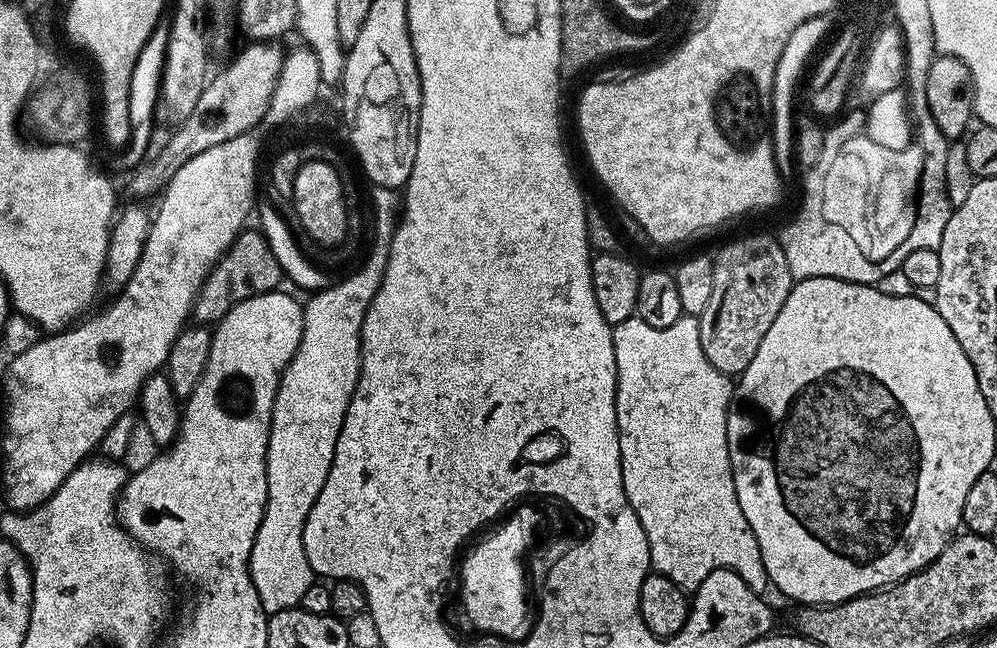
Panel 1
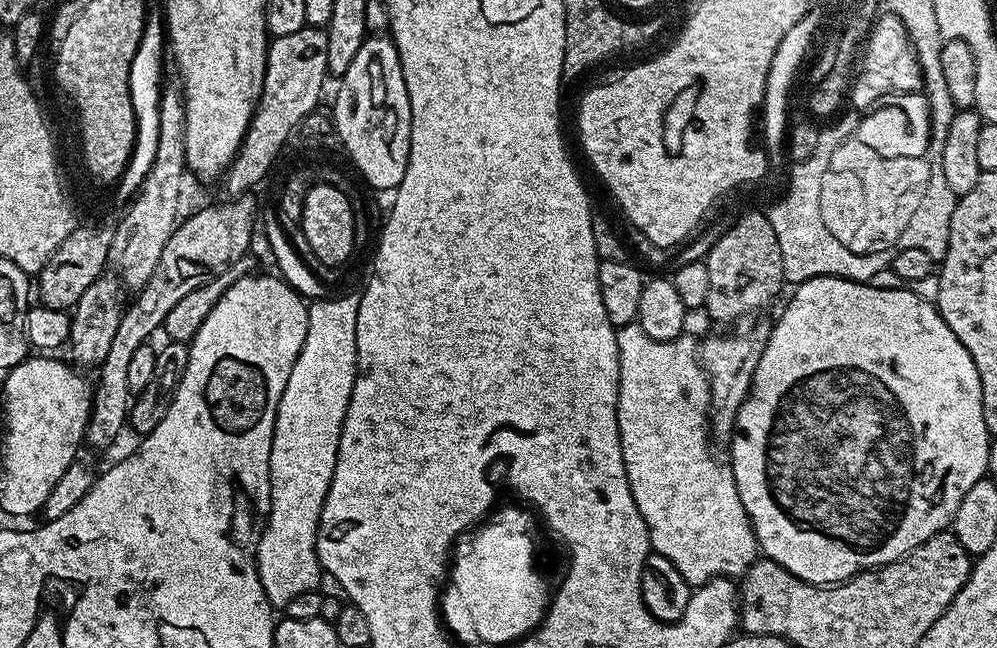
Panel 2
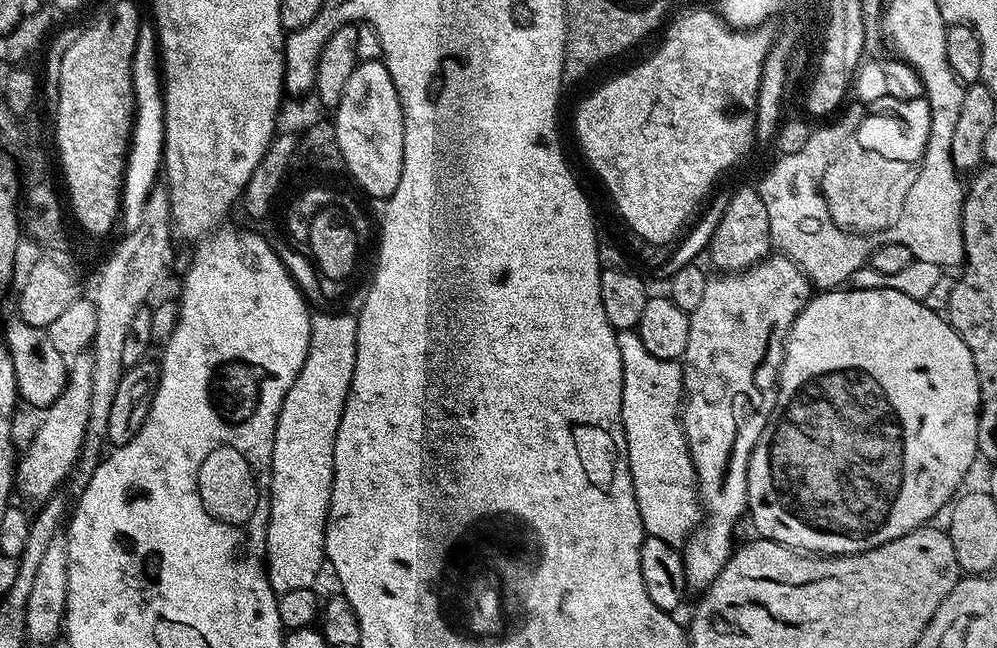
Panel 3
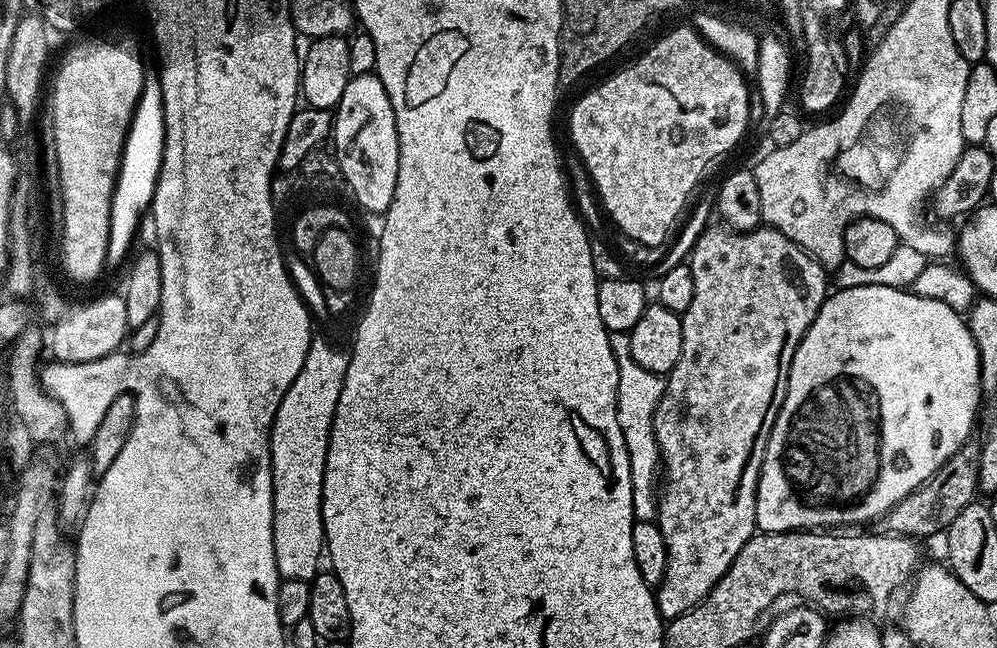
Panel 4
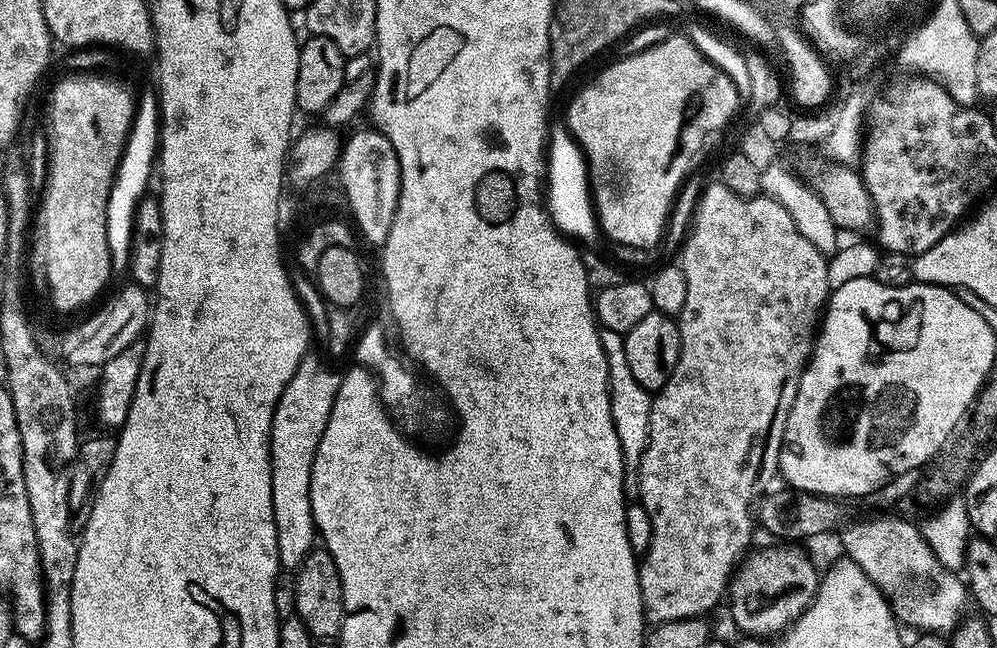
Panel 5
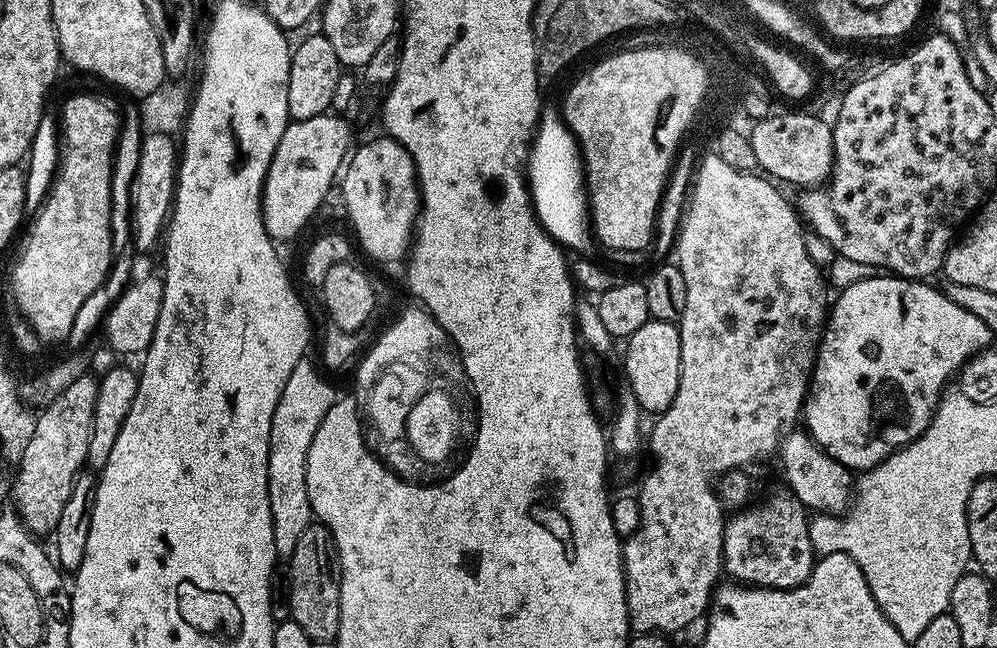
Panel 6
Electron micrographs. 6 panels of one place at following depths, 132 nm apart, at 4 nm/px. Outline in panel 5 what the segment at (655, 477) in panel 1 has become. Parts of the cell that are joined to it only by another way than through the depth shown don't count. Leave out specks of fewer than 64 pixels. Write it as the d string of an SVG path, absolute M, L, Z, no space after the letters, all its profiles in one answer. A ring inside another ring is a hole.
M600 328L600 341L602 350L606 354L606 366L608 367L610 414L614 418L614 430L618 434L618 442L622 446L622 458L624 459L624 499L628 502L636 502L640 498L640 459L646 450L648 441L653 393L640 386L638 378L634 378L634 374L630 371L630 365L626 363L624 337L623 332Z

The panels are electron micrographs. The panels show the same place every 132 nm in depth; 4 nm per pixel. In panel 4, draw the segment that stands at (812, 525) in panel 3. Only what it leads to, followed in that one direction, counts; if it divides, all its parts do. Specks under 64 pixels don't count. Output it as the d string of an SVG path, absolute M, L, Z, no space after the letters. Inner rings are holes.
M890 285L854 286L836 290L825 299L819 314L808 327L792 359L788 375L786 398L778 410L778 418L766 442L762 470L756 487L756 527L760 532L794 532L797 530L836 530L839 524L864 524L867 520L879 521L902 498L906 498L954 455L963 444L969 443L972 423L980 408L980 355L968 328L967 319L946 306L916 295L912 290L892 288Z

